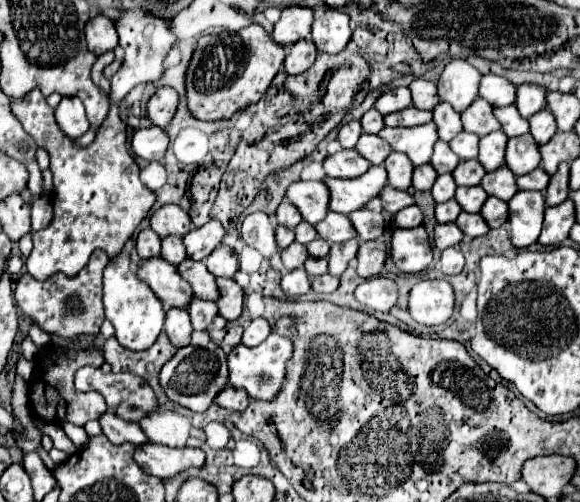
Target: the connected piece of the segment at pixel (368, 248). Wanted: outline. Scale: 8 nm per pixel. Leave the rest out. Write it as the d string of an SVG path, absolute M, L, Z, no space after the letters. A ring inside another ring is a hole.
M384 239L362 243L360 251L358 251L358 275L364 279L380 275L384 269L386 255L388 253L386 253Z

